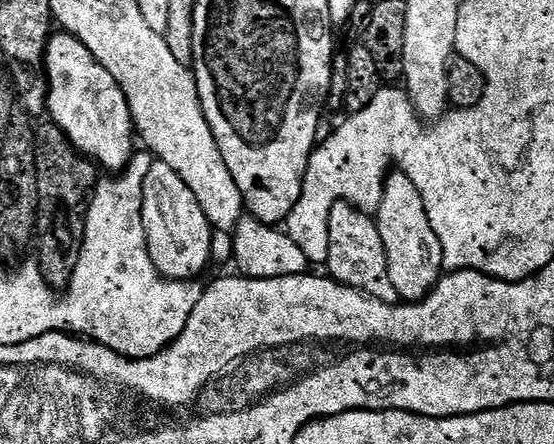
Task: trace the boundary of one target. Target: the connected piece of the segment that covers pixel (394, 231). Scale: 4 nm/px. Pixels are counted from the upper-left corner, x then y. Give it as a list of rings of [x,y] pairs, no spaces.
[[[395,170],[388,175],[377,223],[381,242],[385,246],[385,258],[389,262],[389,279],[393,281],[400,301],[425,299],[440,276],[444,275],[443,247],[429,222],[429,214],[417,186],[413,186],[404,172]]]

